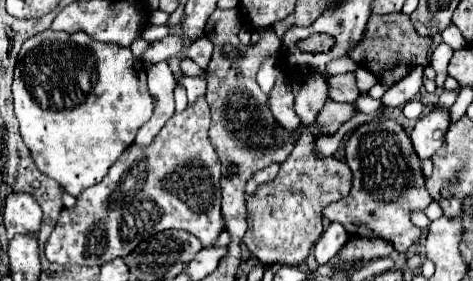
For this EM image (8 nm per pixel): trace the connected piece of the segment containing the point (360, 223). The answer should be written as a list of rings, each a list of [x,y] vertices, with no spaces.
[[[374,119],[354,129],[344,153],[344,161],[352,169],[350,195],[326,205],[322,215],[328,221],[342,223],[350,237],[380,237],[390,241],[396,251],[404,253],[420,237],[420,229],[412,225],[410,213],[426,209],[432,201],[408,133],[392,119]]]

